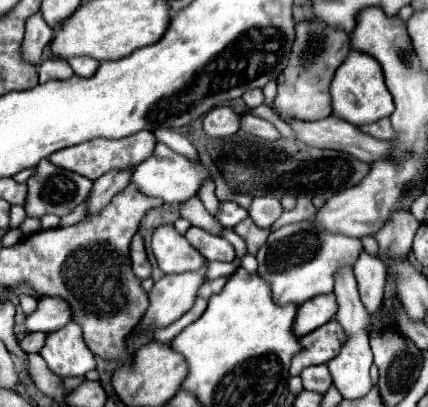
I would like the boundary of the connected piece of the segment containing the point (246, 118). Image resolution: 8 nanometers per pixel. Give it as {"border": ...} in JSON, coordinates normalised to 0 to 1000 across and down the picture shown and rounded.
{"border":[[[589,275],[561,280],[561,319],[575,329],[589,329],[589,334],[603,334],[603,339],[626,339],[626,344],[654,339],[654,329],[636,300],[603,290]]]}

